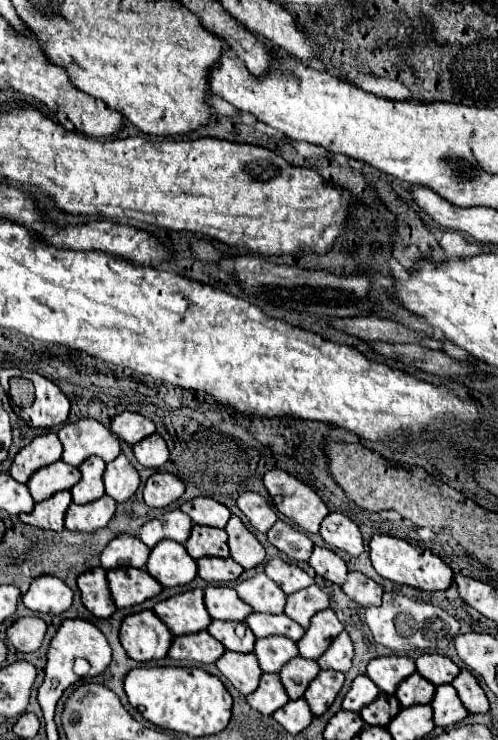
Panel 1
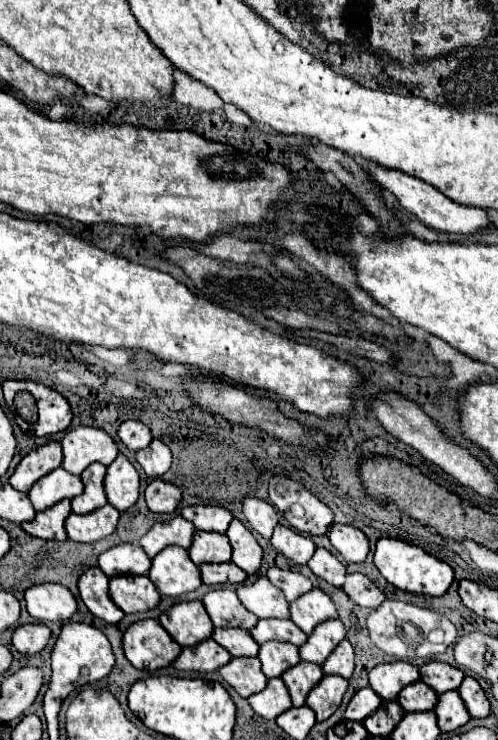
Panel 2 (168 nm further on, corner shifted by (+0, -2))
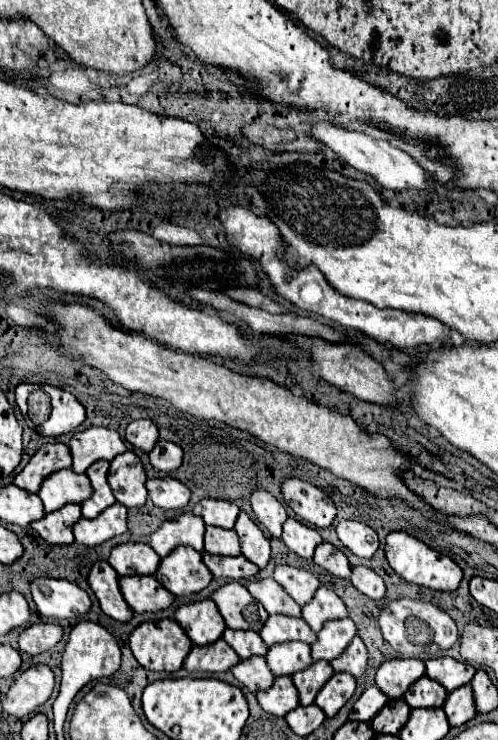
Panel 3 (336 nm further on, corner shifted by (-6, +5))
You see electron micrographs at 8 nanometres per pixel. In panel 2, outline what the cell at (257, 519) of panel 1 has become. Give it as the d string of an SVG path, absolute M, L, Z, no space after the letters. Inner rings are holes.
M247 497L243 501L243 515L247 517L249 525L265 539L269 539L273 535L273 529L279 521L275 507L257 497Z

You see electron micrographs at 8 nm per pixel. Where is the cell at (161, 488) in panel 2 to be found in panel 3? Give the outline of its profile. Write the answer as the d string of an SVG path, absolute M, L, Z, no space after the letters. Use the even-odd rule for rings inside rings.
M171 476L147 480L145 486L147 486L149 498L153 500L153 504L163 508L163 510L185 508L189 498L191 498L191 490L185 484L181 484L179 480L171 478Z

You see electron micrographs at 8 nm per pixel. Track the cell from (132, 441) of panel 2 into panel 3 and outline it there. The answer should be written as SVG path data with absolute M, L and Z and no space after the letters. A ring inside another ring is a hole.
M133 420L133 422L127 426L125 438L127 438L127 442L133 444L135 448L139 448L139 450L143 450L143 452L149 452L149 450L153 450L153 446L157 444L159 432L157 432L155 422L151 422L151 420Z

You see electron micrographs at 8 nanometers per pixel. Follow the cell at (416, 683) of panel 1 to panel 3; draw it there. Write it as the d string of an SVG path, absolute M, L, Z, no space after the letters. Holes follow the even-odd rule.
M427 676L419 678L413 686L409 686L409 690L403 696L403 700L411 708L441 708L445 704L445 698L447 690Z

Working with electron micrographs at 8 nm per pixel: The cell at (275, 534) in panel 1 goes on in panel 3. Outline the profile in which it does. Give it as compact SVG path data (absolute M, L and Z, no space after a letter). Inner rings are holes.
M289 518L285 524L283 524L283 534L281 534L281 540L287 544L287 548L295 554L299 554L301 558L313 558L313 550L317 544L321 544L321 536L315 528L295 520L295 518Z

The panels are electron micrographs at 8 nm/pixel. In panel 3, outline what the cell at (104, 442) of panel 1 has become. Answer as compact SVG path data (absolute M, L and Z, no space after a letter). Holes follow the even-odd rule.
M89 428L77 432L69 440L69 450L73 456L73 472L85 472L93 462L107 460L111 462L115 456L123 454L127 448L119 436L119 432L109 428Z

